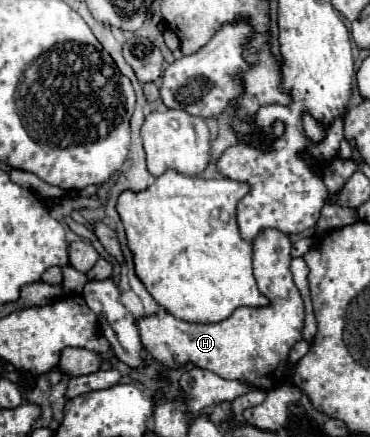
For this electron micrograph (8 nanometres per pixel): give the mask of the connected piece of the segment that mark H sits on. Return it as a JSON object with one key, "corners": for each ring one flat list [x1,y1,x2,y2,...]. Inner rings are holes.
{"corners":[[264,229,252,239,254,247,254,277,258,289,268,297,266,307,238,307,220,323,188,323,170,313,146,315,136,321,142,345,152,359,164,367,194,363,200,369,214,371,224,379,246,383,264,393,274,391,288,379,288,353,302,341,304,303,292,281,290,249,292,241,278,229]]}

